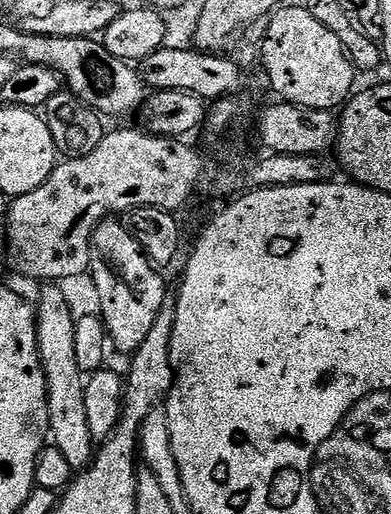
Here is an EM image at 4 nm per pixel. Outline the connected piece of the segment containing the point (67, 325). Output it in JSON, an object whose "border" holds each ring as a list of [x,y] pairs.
{"border":[[[49,283],[41,298],[35,301],[37,315],[37,350],[47,383],[48,440],[66,457],[75,471],[88,469],[95,456],[95,442],[87,423],[87,407],[83,403],[86,374],[75,360],[75,312],[65,298],[64,288]]]}

